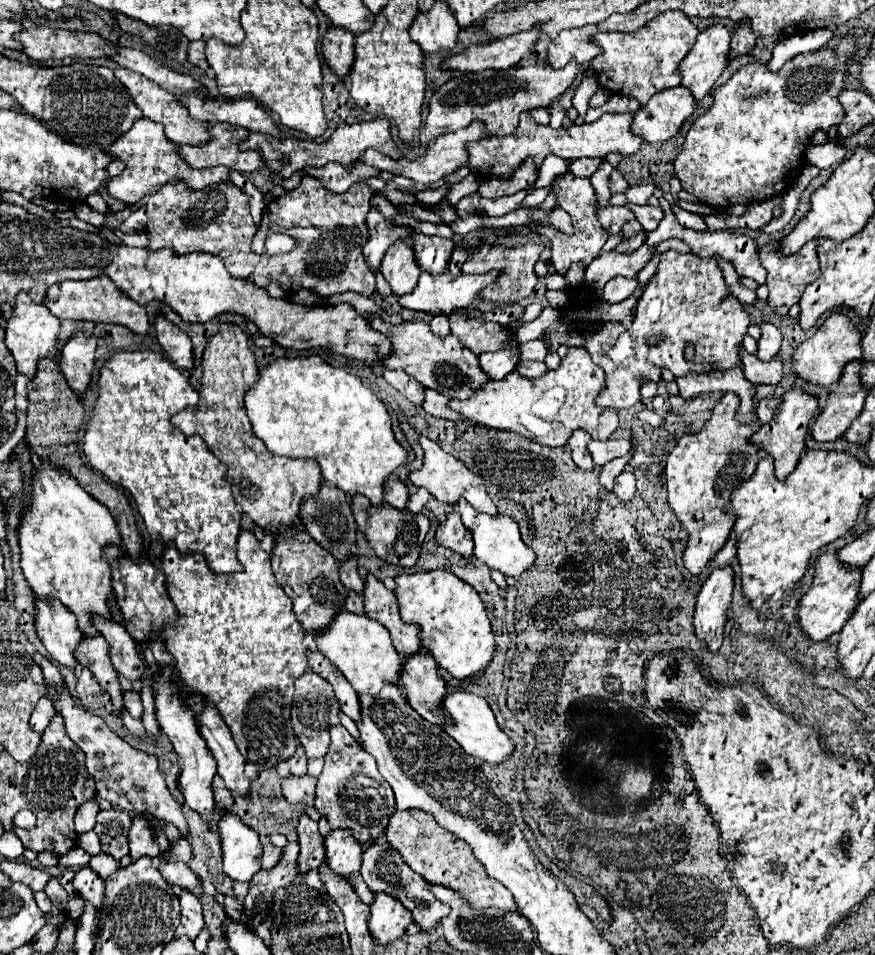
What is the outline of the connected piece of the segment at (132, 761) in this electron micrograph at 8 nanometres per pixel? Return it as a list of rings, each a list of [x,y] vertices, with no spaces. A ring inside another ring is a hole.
[[[46,684],[46,696],[54,702],[56,712],[64,718],[68,736],[86,754],[86,768],[88,768],[88,774],[96,782],[96,796],[108,800],[112,806],[122,808],[130,816],[142,816],[146,812],[158,820],[170,822],[180,830],[182,836],[186,836],[188,824],[184,820],[180,806],[172,800],[172,796],[164,784],[164,774],[158,770],[156,758],[132,748],[128,742],[118,738],[104,724],[104,720],[100,716],[78,706],[66,686],[56,688],[54,684]]]

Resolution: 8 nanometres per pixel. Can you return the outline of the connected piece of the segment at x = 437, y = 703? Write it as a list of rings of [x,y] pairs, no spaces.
[[[416,654],[408,660],[404,660],[404,672],[400,674],[400,682],[406,690],[406,698],[408,698],[408,704],[428,722],[432,724],[438,724],[440,728],[444,728],[452,718],[448,716],[448,712],[444,712],[444,696],[446,696],[446,682],[444,678],[440,676],[438,672],[438,666],[436,666],[436,660],[430,656],[430,654]]]

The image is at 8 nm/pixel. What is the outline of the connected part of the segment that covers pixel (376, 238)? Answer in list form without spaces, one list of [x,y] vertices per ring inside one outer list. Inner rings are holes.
[[[370,210],[368,216],[380,216],[380,222],[368,222],[368,240],[364,244],[364,258],[366,258],[366,264],[372,268],[372,272],[376,274],[376,280],[380,280],[382,272],[380,272],[380,260],[384,256],[384,252],[388,250],[388,246],[392,246],[396,240],[404,238],[404,232],[402,228],[398,226],[392,226],[386,222],[386,218],[378,212],[378,210]]]

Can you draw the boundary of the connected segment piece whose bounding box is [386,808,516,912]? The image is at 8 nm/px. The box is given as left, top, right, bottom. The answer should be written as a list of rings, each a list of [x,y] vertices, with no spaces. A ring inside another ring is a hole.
[[[398,810],[392,814],[390,824],[386,828],[386,840],[388,844],[402,854],[406,864],[422,874],[430,884],[446,886],[466,898],[472,910],[484,910],[484,908],[500,908],[504,912],[516,910],[516,900],[508,888],[504,888],[502,882],[490,878],[486,874],[486,868],[480,860],[472,854],[472,848],[452,836],[452,832],[444,830],[440,824],[436,824],[436,818],[430,816],[424,810]]]

